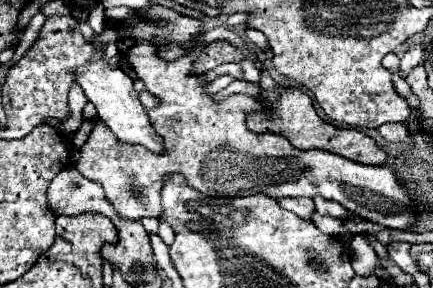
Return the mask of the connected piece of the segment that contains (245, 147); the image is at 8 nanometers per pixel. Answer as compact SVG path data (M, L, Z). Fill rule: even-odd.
M136 43L128 53L126 61L133 67L137 76L144 82L146 89L160 101L154 109L148 111L148 121L156 129L156 133L162 137L164 153L152 153L142 145L122 143L106 123L102 123L98 117L94 119L94 129L88 135L88 141L82 145L78 171L98 181L104 187L106 199L114 205L118 215L122 219L144 219L154 217L160 219L162 205L160 205L160 191L168 179L168 175L184 175L186 183L208 197L248 197L248 195L268 195L272 199L282 197L324 197L340 203L350 213L368 219L372 223L390 227L390 229L410 229L410 225L416 219L414 213L414 201L406 193L404 185L398 181L392 169L388 167L372 167L372 165L360 165L356 161L344 159L340 155L332 155L328 151L300 151L290 145L290 141L280 133L254 133L246 127L246 117L250 113L260 111L260 103L248 95L230 95L222 103L214 103L210 95L204 93L204 81L200 81L200 75L190 75L192 69L190 57L180 57L172 63L162 61L156 55L156 47L152 43Z

